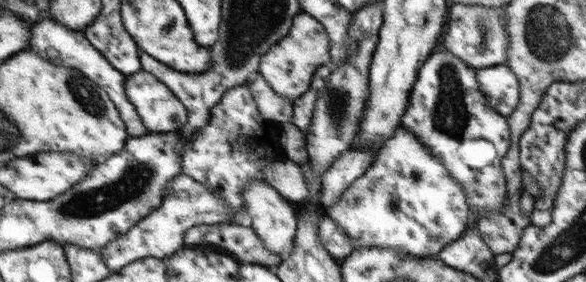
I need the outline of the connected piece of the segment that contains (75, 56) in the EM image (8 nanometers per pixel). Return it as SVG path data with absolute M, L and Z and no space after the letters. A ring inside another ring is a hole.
M43 19L32 28L32 37L29 49L33 48L41 56L47 56L47 60L53 60L56 64L62 64L67 68L76 68L90 76L97 84L100 84L107 92L111 92L111 98L119 104L119 110L123 112L123 120L129 129L130 137L140 137L152 134L146 125L142 123L139 112L125 96L125 76L119 72L115 65L107 60L106 53L97 48L83 31L69 28L55 19Z

